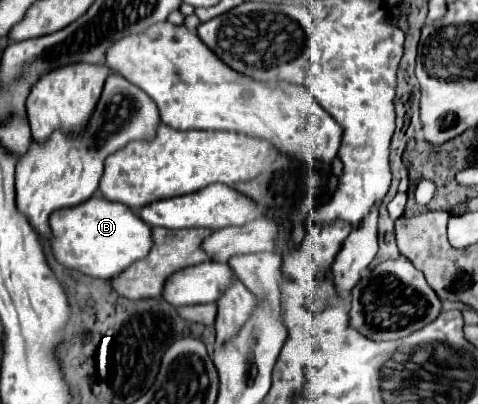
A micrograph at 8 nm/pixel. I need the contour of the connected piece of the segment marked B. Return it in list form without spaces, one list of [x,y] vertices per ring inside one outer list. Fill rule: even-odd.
[[[93,195],[79,207],[55,211],[55,215],[51,215],[51,231],[55,231],[55,243],[51,243],[51,249],[57,261],[99,279],[115,279],[129,269],[131,263],[145,259],[153,247],[151,227],[127,205],[107,201],[101,195]]]

